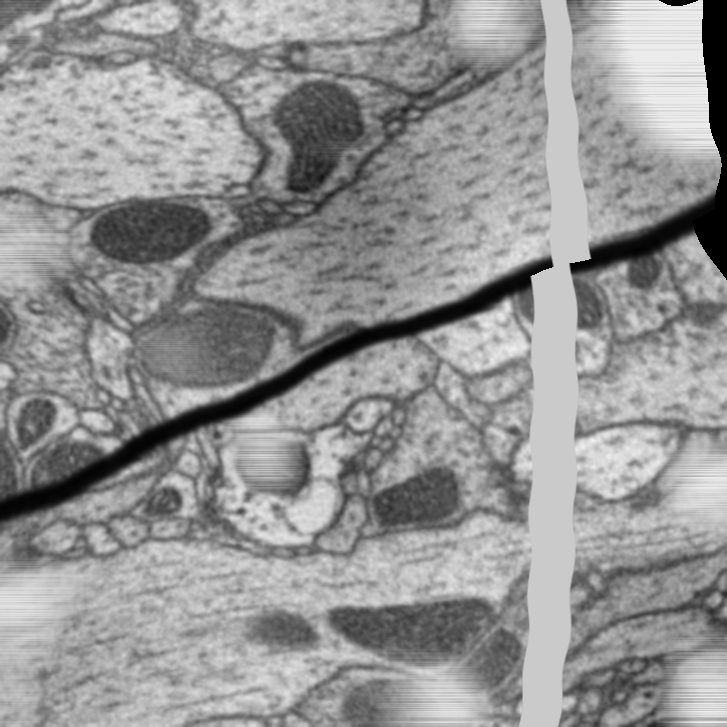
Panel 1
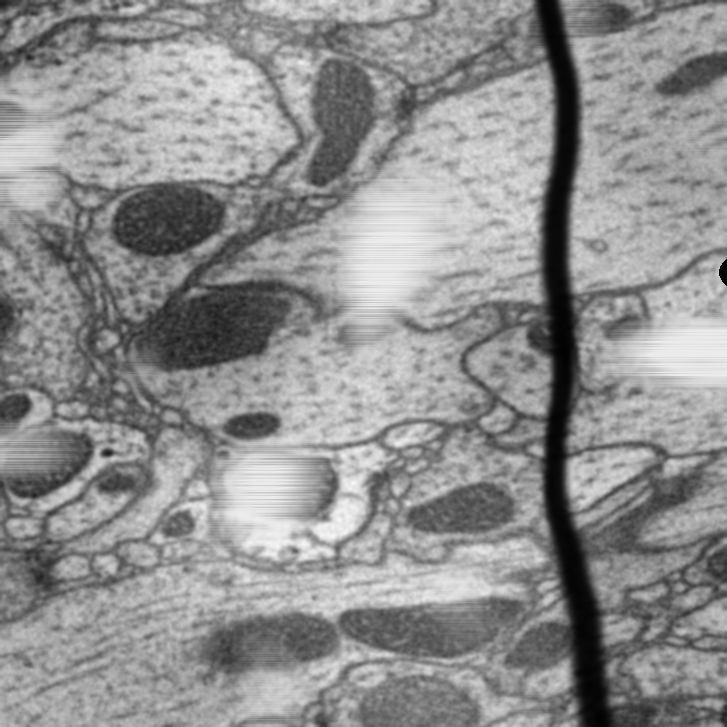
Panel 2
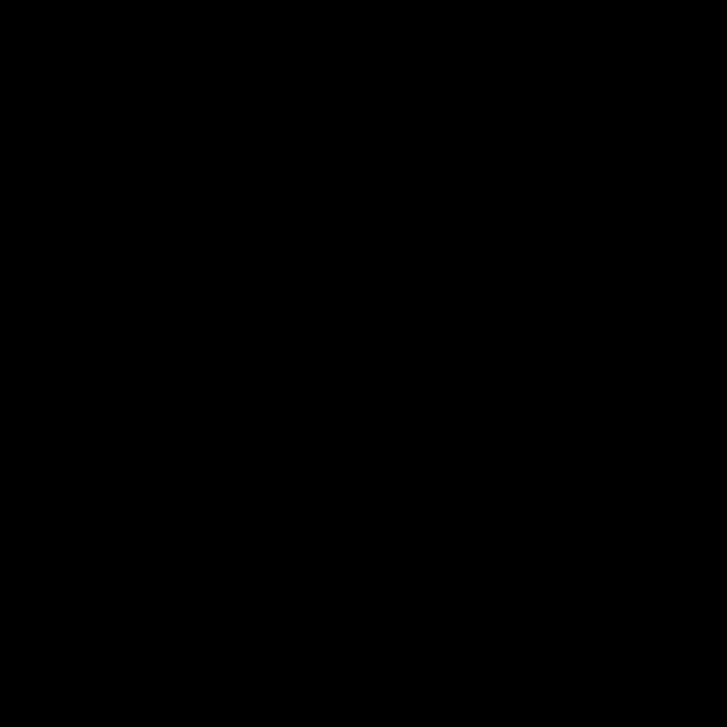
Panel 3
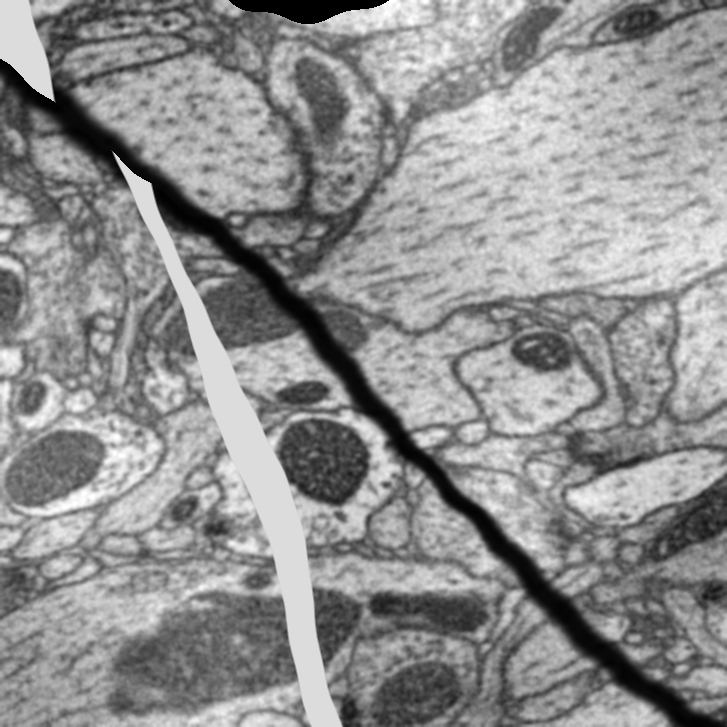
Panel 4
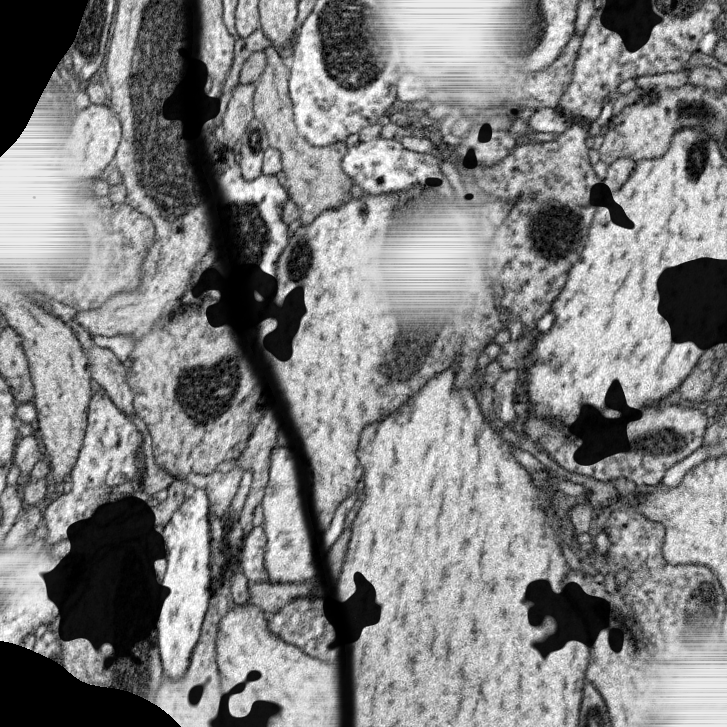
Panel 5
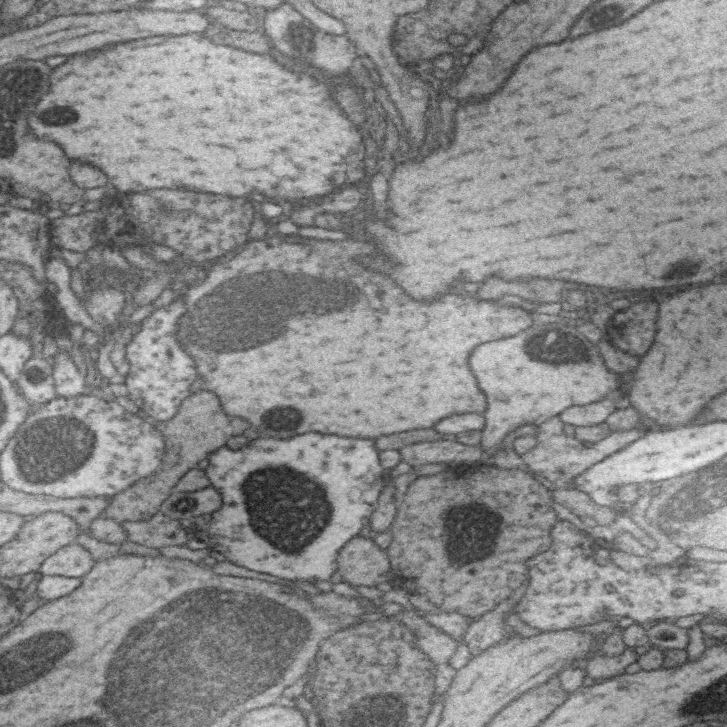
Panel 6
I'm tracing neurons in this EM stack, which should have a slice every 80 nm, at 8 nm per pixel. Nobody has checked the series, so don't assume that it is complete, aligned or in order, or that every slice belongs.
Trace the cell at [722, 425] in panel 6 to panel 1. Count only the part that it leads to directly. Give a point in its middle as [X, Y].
[617, 462]

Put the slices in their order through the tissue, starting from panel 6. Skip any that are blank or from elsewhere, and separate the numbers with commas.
6, 5, 4, 2, 1

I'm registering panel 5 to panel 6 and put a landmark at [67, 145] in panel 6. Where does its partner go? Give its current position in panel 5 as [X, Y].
[662, 168]

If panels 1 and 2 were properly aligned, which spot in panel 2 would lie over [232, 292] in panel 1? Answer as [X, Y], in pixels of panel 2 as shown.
[227, 285]

